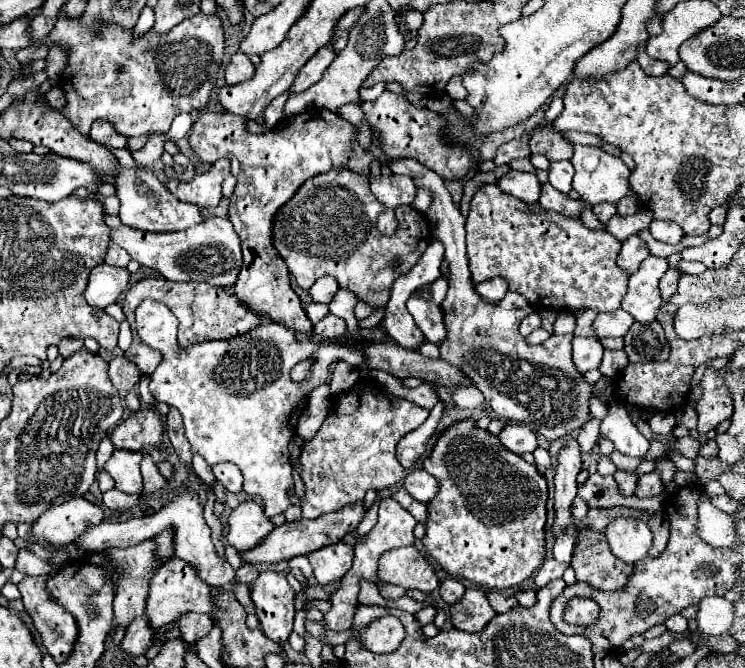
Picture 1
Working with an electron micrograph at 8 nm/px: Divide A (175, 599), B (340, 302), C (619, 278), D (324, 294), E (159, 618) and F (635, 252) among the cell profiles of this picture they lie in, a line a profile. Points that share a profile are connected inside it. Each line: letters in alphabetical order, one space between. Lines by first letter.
A E
B
C
D
F

